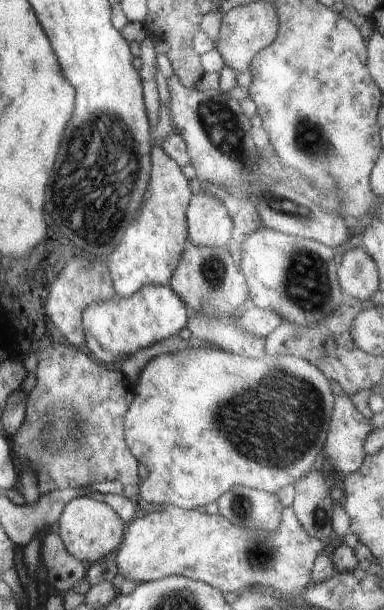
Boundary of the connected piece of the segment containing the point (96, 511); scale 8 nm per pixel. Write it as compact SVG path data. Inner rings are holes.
M79 496L69 500L56 525L65 549L87 566L105 562L107 554L121 547L125 525L119 514L105 502Z

